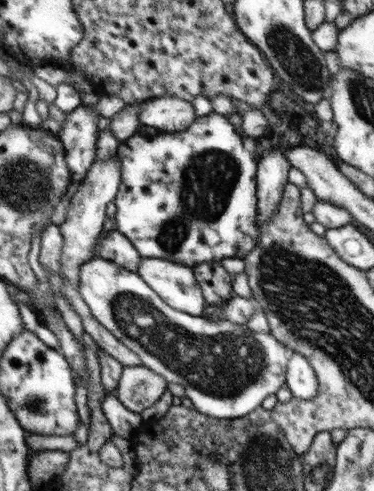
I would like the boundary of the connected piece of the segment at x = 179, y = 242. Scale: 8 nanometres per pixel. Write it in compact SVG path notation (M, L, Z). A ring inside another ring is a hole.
M211 112L209 115L195 118L195 121L193 121L187 129L176 132L160 132L155 129L152 130L142 127L135 135L119 143L116 155L119 155L124 163L119 193L114 199L117 208L115 213L117 230L131 240L131 243L137 248L142 258L169 259L169 261L173 261L173 263L183 263L183 265L187 265L187 267L194 268L200 263L221 262L222 259L231 257L243 260L258 244L258 237L260 236L260 229L256 224L256 217L258 216L256 190L258 154L249 152L247 149L243 148L243 137L241 133L235 130L235 127L229 122L226 116ZM203 227L210 227L213 231L216 231L217 239L214 245L210 246L205 238L202 238L201 230Z

